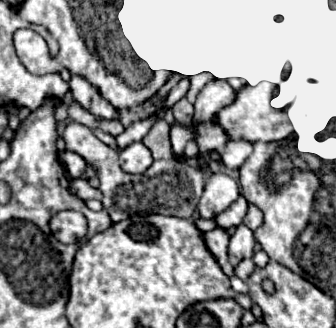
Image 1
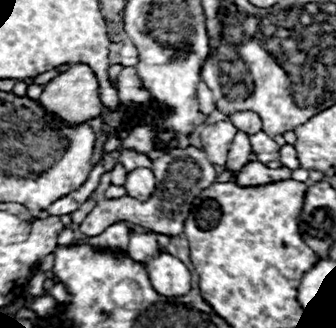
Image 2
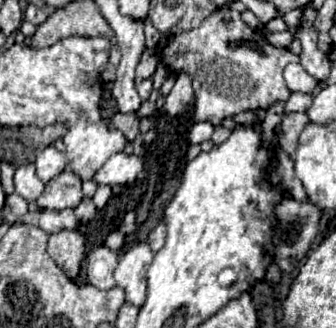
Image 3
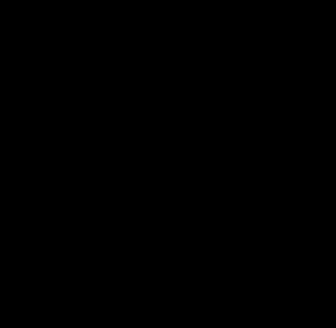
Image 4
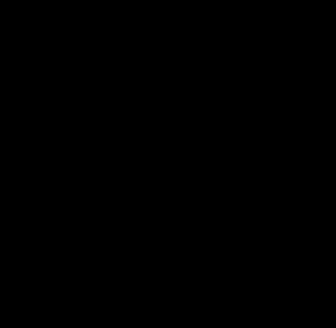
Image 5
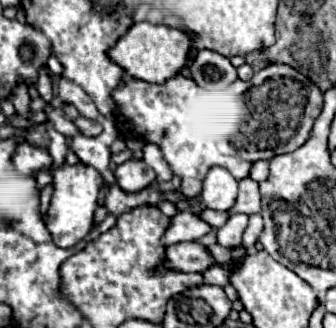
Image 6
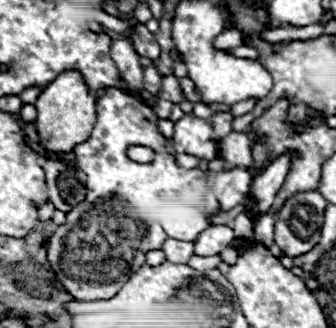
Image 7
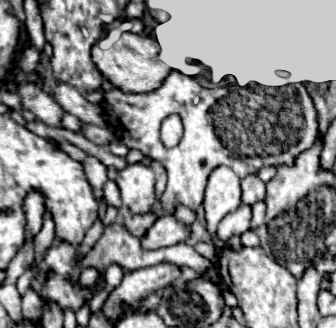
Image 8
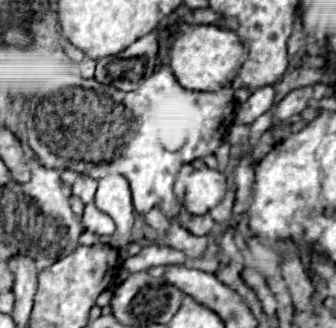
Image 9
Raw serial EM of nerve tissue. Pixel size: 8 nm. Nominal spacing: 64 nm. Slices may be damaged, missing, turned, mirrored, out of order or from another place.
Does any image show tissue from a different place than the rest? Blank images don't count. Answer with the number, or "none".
3

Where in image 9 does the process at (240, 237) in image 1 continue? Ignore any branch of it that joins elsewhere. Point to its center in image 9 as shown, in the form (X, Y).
(93, 221)

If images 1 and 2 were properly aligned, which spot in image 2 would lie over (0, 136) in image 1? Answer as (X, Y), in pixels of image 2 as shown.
(52, 292)

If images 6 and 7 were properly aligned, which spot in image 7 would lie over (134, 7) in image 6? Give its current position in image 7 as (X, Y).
(22, 94)

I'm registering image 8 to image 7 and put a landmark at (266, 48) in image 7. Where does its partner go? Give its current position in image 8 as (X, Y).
(43, 230)

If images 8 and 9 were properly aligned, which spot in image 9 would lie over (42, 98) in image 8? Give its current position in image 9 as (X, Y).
(287, 101)

